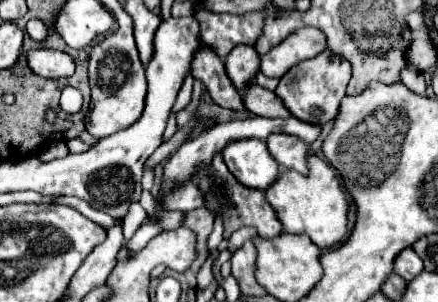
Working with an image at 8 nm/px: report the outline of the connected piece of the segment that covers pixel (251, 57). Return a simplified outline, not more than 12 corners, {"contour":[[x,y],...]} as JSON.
{"contour":[[238,45],[224,65],[234,87],[242,89],[260,65],[254,47]]}

